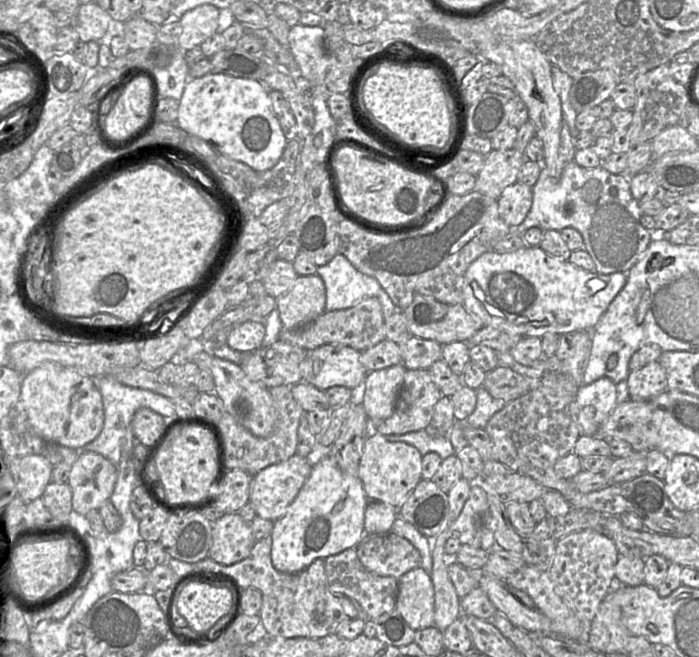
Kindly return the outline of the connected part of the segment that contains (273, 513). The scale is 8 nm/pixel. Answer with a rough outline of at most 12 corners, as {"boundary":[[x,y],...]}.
{"boundary":[[297,454],[252,476],[250,502],[276,521],[311,473]]}

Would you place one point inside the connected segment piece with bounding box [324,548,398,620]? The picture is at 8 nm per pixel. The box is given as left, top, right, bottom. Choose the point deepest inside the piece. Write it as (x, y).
(346, 575)

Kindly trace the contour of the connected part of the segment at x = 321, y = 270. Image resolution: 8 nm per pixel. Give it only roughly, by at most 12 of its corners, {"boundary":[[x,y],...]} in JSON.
{"boundary":[[340,253],[316,274],[325,311],[379,300],[384,320],[399,310],[376,279]]}

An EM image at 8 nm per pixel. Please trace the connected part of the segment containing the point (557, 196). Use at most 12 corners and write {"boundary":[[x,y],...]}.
{"boundary":[[542,166],[511,234],[574,228],[598,274],[628,273],[659,235],[629,178]]}

